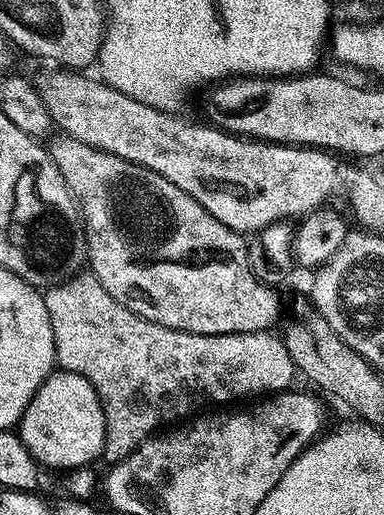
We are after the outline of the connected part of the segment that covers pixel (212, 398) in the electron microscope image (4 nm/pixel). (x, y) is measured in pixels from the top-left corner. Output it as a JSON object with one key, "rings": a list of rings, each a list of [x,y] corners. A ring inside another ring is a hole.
{"rings":[[[90,273],[74,275],[57,287],[46,288],[45,298],[49,321],[53,325],[58,366],[85,377],[101,401],[101,409],[105,413],[105,445],[101,459],[107,465],[129,457],[129,453],[162,428],[159,427],[162,423],[175,425],[186,420],[194,407],[207,409],[212,405],[234,404],[231,403],[234,399],[247,401],[252,397],[270,397],[288,390],[294,384],[291,382],[297,379],[289,349],[285,349],[282,338],[271,331],[198,335],[165,329],[165,325],[145,321],[137,317],[137,313],[125,309],[125,305],[113,301],[113,297],[105,293],[105,285],[101,285],[101,281]]]}

